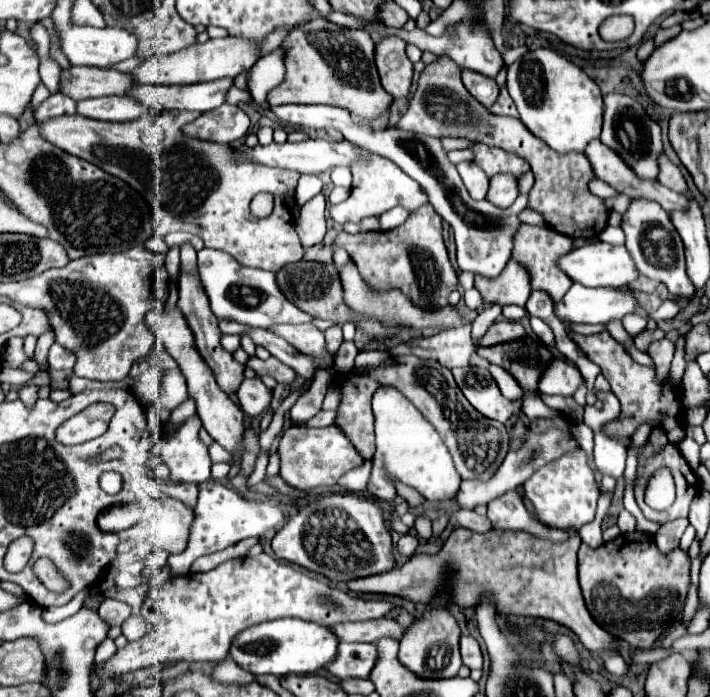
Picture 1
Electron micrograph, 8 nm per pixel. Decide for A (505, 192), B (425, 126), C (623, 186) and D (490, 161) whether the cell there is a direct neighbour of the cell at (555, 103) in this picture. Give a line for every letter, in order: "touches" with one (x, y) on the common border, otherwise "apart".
A: apart
B: touches (546, 141)
C: touches (589, 142)
D: apart

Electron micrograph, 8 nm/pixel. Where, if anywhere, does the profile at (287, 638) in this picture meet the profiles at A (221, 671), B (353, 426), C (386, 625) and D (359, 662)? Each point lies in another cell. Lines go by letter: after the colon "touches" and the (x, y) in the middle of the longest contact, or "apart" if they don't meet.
A: touches (239, 666)
B: apart
C: touches (334, 634)
D: touches (334, 655)

